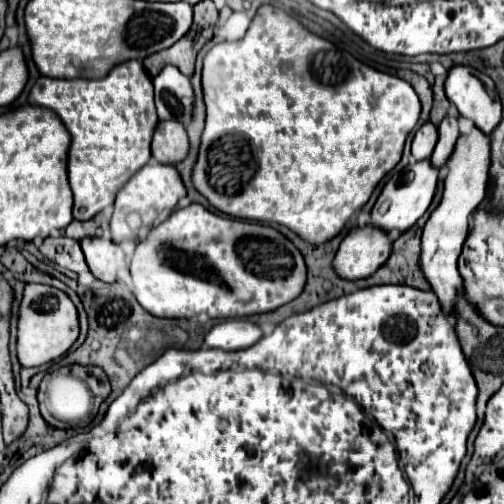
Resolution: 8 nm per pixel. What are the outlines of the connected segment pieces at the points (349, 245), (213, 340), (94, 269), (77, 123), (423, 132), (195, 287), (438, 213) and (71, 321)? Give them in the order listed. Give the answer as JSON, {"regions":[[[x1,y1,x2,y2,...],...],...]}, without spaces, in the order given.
{"regions":[[[373,225,351,229,339,245,333,265,339,277,365,279,373,275,391,255,393,239]],[[233,319,233,321,223,321,215,325,207,333,205,345,225,349,225,351,239,351,243,347,251,347,261,337,263,333,255,323,245,319]],[[85,237,81,239,81,249,85,253,91,273,103,283,117,283,119,269,125,267,125,253,117,243,105,237]],[[125,61,103,79,49,79,39,77,29,103,53,109,71,133,69,183,75,205,73,217,89,221,115,203,119,189,151,161,151,139,157,129,153,83,139,61]],[[427,121,417,129,413,137,413,159,415,161,429,159,435,149,435,143,437,143,437,127,431,121]],[[193,203,173,211,165,223,149,231,135,249,131,277,137,301,155,317,191,319,199,313,207,313,211,319,231,319,267,313,297,299,307,281,307,267,301,251,277,229,261,223,225,219]],[[477,127,471,133,459,135,457,145,447,161,447,177,445,177,445,193,437,209,429,215,423,227,423,243,421,243,421,267,431,283,435,295,439,297,447,315,453,313,453,305,457,297,463,293,463,281,457,271,457,259,461,255,461,247,469,233,469,217,477,209,477,205,485,199,487,179,489,179,489,163,491,163,491,143,489,135,481,133]],[[29,283,21,301,19,315,19,339,17,351,23,367,45,365,69,351,69,347,79,337,79,313,67,293,39,283]]]}

